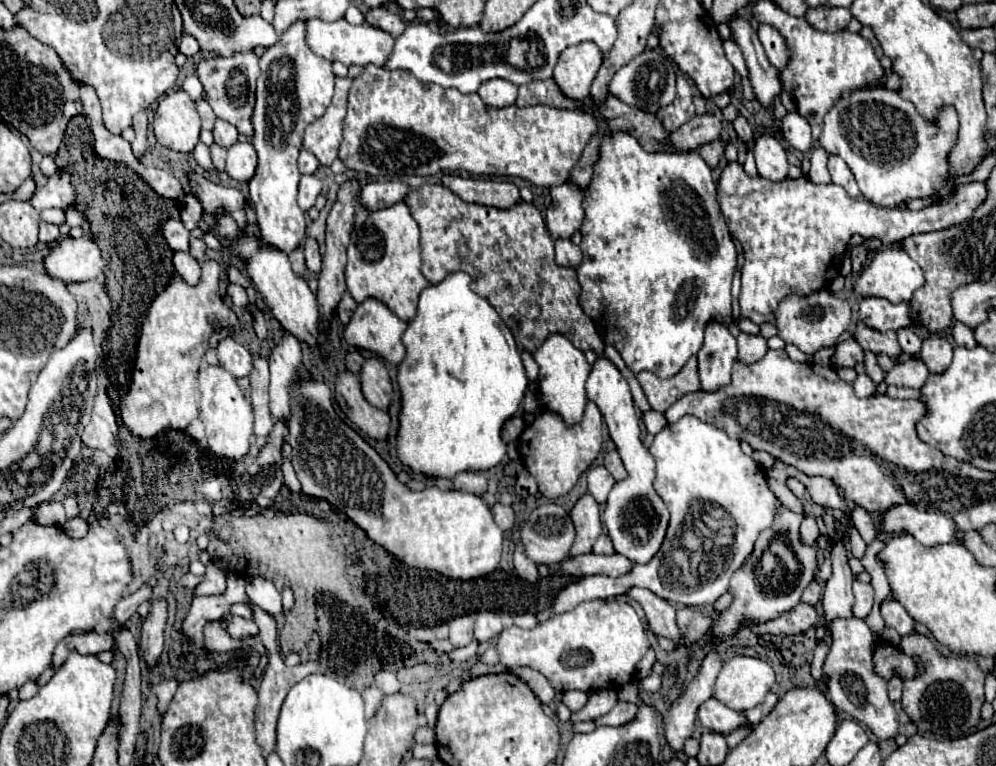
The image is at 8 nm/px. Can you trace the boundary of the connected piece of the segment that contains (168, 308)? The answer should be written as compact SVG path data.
M212 260L202 264L202 276L196 286L184 284L178 276L158 294L140 328L132 382L118 402L118 420L132 436L142 440L156 438L168 430L184 430L198 416L198 366L208 346L208 316L216 316L226 326L236 326L234 312L218 294L220 266Z

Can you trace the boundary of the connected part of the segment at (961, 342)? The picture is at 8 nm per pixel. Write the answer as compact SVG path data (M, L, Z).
M954 320L952 324L952 336L954 336L954 342L958 346L964 346L964 348L974 348L976 346L976 338L974 338L974 330L964 326L962 322Z

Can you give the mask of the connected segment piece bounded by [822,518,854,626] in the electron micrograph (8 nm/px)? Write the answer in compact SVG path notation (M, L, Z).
M842 520L836 522L838 540L834 540L830 560L832 560L832 578L826 582L822 592L822 610L824 620L830 626L836 618L852 618L852 606L854 606L854 594L852 594L852 582L854 574L848 566L848 536L844 530Z

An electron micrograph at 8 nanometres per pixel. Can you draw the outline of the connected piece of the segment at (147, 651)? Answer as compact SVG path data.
M154 596L150 600L148 616L140 630L140 648L144 650L144 660L152 666L164 648L164 628L168 620L168 602L164 596Z

